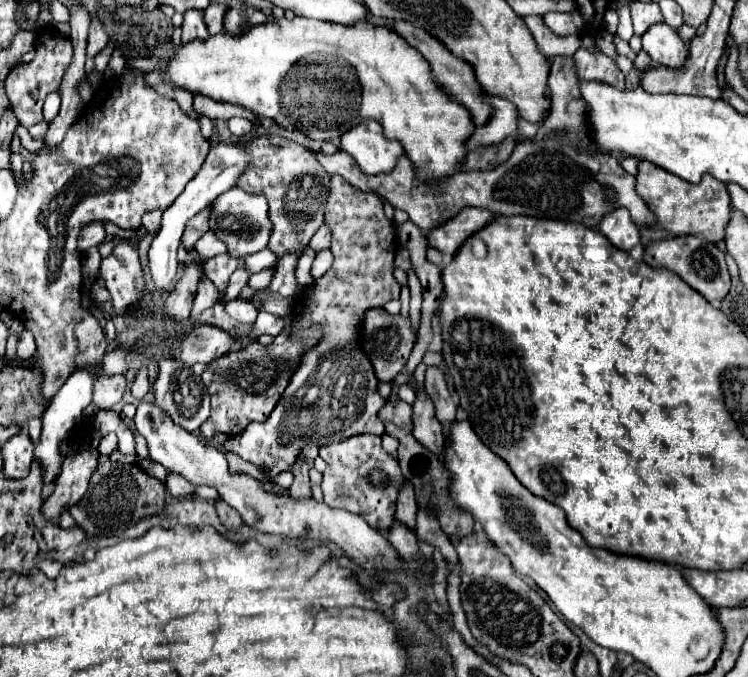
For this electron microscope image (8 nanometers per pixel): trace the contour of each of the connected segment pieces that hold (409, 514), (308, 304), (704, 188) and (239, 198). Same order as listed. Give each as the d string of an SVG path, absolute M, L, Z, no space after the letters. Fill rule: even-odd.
M403 478L403 486L401 486L399 496L397 496L397 514L395 514L395 518L413 530L415 528L415 508L417 508L417 500L415 500L413 486L409 484L407 478Z
M335 174L331 176L325 224L331 230L333 266L313 284L313 292L295 300L299 330L319 326L321 338L303 352L303 358L271 416L265 422L251 422L245 432L231 436L225 442L225 448L243 460L253 462L255 466L265 462L271 480L275 474L289 470L291 462L295 462L295 454L301 454L309 442L325 446L357 434L381 436L385 432L383 422L379 420L385 398L377 392L379 380L359 346L359 332L367 310L383 308L389 300L399 298L401 286L393 276L397 250L395 232L391 228L393 222L385 218L383 202L375 192L361 192L345 182L343 176ZM305 402L317 402L319 408L313 410L313 404Z
M639 162L637 194L657 216L657 222L665 230L673 232L675 236L703 234L703 238L713 244L725 238L725 226L731 220L731 196L727 192L725 182L719 182L717 178L711 178L711 176L703 176L699 184L691 184L691 182L683 182L683 178L651 162Z
M231 188L225 194L221 194L213 202L211 212L211 230L219 240L223 240L229 248L229 256L233 258L245 258L249 254L255 254L263 248L267 248L269 236L271 236L271 220L267 214L269 206L263 194L249 194L241 188Z

